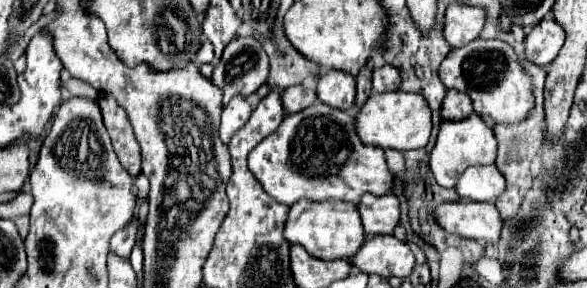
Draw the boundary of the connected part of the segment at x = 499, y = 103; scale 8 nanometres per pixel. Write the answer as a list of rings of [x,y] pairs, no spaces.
[[[474,39],[460,49],[452,49],[440,65],[440,79],[448,89],[468,93],[474,111],[482,117],[490,117],[494,123],[520,123],[532,113],[532,77],[518,61],[514,47],[502,39]]]

